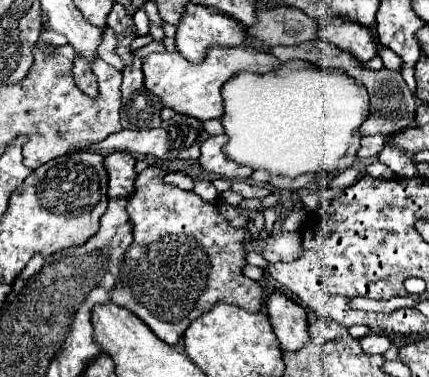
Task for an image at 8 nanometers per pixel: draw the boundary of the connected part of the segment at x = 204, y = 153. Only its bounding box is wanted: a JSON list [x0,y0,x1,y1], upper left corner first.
[199,135,251,181]

